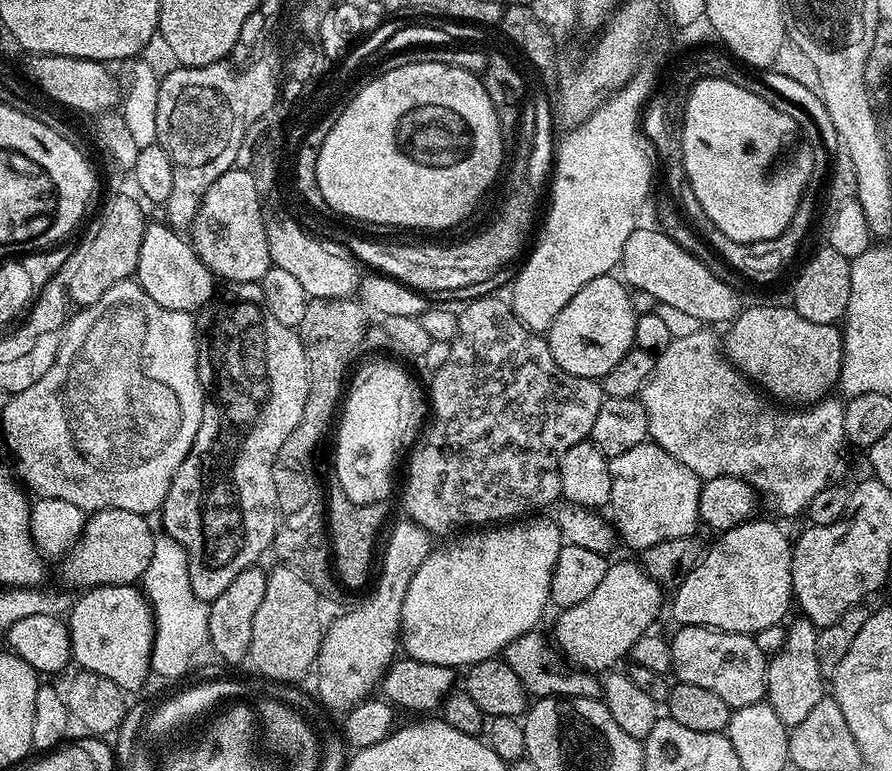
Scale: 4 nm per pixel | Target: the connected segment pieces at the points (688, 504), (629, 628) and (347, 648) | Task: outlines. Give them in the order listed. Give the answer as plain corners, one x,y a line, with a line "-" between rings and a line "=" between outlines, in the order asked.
645,442
626,450
626,454
611,457
608,462
608,473
612,479
610,492
612,491
613,517
611,516
611,519
614,521
619,539
623,543
625,540
630,547
643,550
658,542
690,536
697,531
696,524
701,523
700,487
702,487
702,481
699,476
694,474
694,470
690,470
690,466
686,466
678,458
674,458
674,454
662,450
654,442
=
628,560
622,561
621,564
609,563
606,578
598,582
598,587
590,593
590,598
585,598
583,602
559,613
560,617
556,620
556,644
564,651
563,659
569,665
583,668
593,674
604,674
615,669
619,665
616,663
623,656
627,657
636,647
636,641
651,629
648,627
655,622
656,615
660,612
660,603
664,600
660,592
663,592
661,585
651,580
639,563
631,564
=
412,519
402,520
401,524
393,526
388,536
388,545
385,548
383,545
384,561
378,564
380,581
376,584
376,593
365,604
342,613
329,628
327,625
323,629
320,653
316,655
314,665
314,692
323,707
325,704
328,708
347,710
371,697
383,680
385,669
397,659
402,602
410,586
410,578
414,578
418,566
422,566
422,562
434,550
434,536
431,532

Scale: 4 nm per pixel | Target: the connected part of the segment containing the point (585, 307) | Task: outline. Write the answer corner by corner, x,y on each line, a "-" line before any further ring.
609,274
586,282
586,286
582,286
582,290
578,290
566,306
562,306
546,333
554,362
558,362
563,372
599,381
610,374
610,370
614,370
614,366
618,366
618,362
622,362
624,355
635,345
637,315
623,279

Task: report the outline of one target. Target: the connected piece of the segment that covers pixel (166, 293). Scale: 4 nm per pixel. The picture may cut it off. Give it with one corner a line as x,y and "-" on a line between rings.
149,223
142,234
142,248
138,250
138,266
134,279
140,288
158,306
171,312
199,313
213,299
212,283
214,277
202,261
200,255
179,231
173,230
167,223

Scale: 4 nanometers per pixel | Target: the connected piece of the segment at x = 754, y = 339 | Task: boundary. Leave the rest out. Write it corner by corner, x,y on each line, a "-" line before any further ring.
768,304
765,308
745,307
728,330
728,337
722,340
728,359
769,397
788,406
807,406
837,387
844,337
836,324
806,322
791,306
775,308

